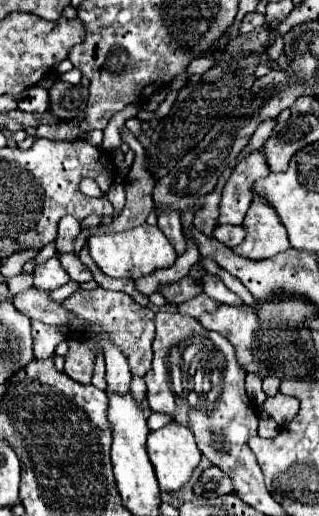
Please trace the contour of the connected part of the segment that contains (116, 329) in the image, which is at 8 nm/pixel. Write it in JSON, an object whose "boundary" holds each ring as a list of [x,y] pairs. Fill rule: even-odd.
{"boundary":[[[96,287],[92,291],[78,289],[62,303],[62,307],[74,313],[76,317],[84,319],[88,325],[98,325],[100,331],[126,355],[132,377],[144,377],[146,371],[152,367],[152,341],[154,341],[154,311],[152,309],[138,305],[126,293],[108,291],[102,287]]]}

